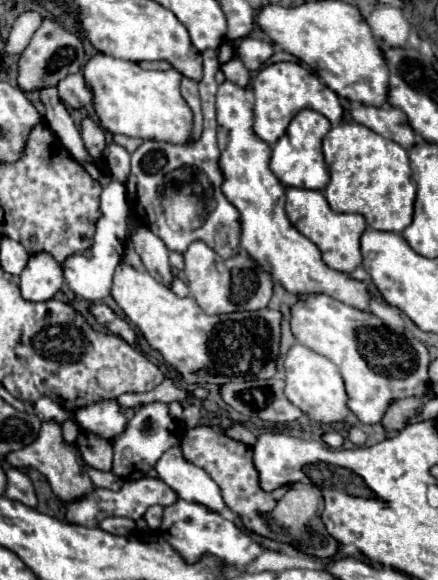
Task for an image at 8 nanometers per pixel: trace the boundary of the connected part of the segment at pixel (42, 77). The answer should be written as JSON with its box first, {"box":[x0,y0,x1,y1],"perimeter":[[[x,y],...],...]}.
{"box":[18,18,86,92],"perimeter":[[[44,18],[42,26],[36,30],[30,44],[26,46],[26,50],[20,56],[18,86],[24,92],[38,90],[38,88],[44,88],[48,84],[56,86],[58,80],[62,80],[66,74],[78,72],[80,66],[84,66],[84,62],[86,62],[86,52],[84,52],[84,46],[82,46],[80,38],[76,34],[68,32],[66,28],[62,28],[56,20]]]}

